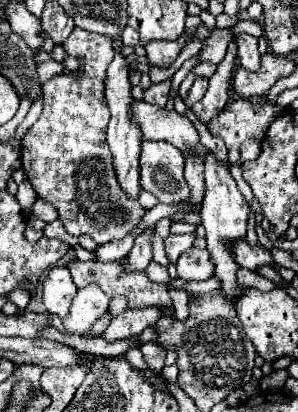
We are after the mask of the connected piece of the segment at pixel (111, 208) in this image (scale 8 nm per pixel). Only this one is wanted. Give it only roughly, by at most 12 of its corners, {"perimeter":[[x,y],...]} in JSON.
{"perimeter":[[78,27],[82,69],[42,85],[22,139],[36,195],[98,245],[146,215],[106,143],[112,47]]}

